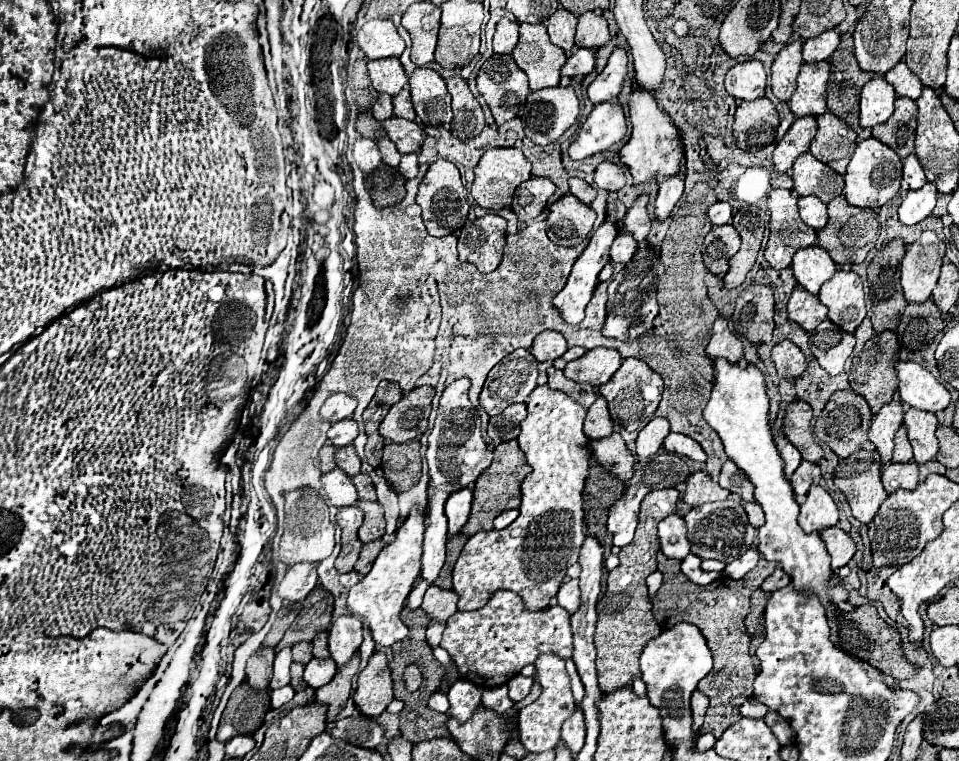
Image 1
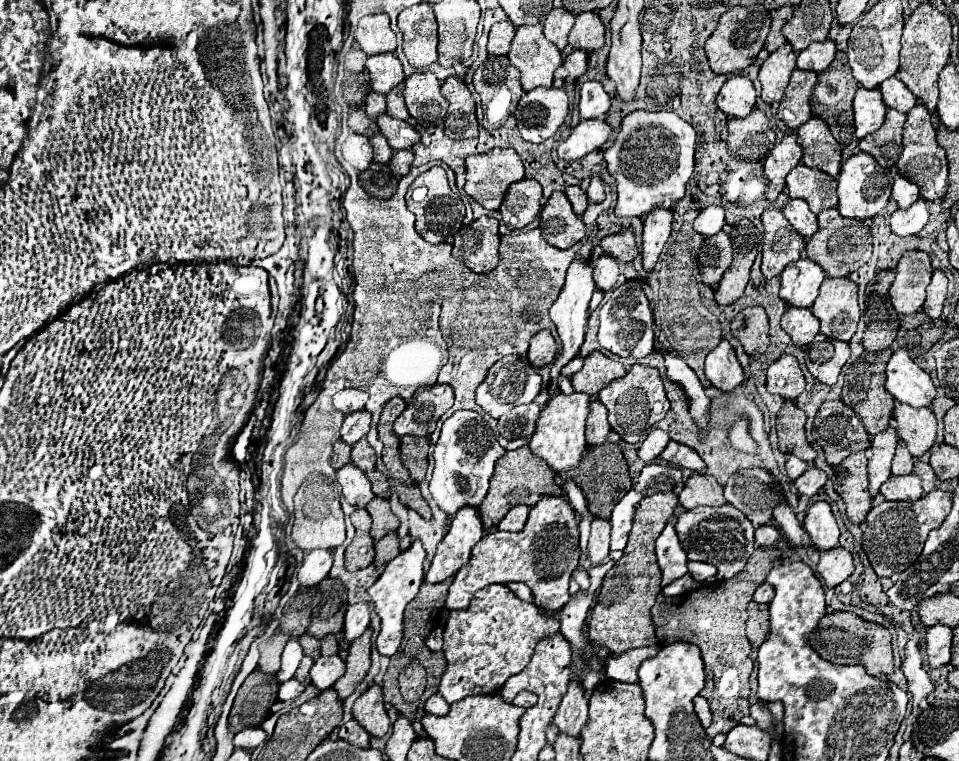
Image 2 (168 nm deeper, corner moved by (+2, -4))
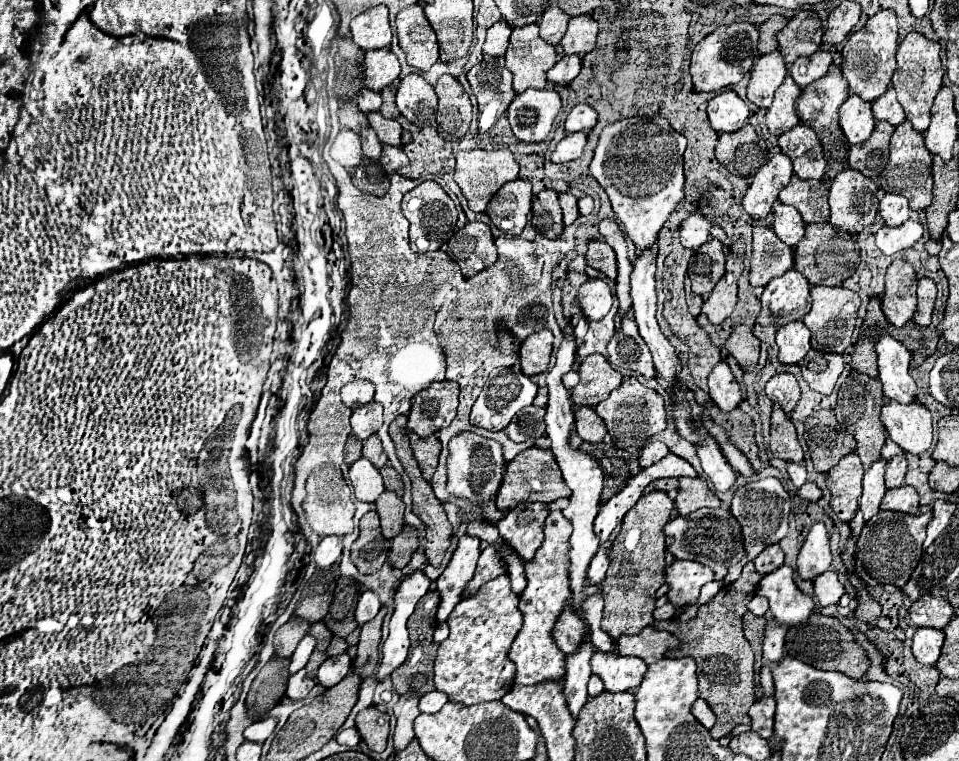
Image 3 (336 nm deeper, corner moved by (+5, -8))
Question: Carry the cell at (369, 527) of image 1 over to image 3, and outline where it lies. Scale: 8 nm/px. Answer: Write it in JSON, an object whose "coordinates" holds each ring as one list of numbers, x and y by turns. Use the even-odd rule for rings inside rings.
{"coordinates":[[383,492,375,502,375,512,381,518,381,534,385,538,395,538,403,528,405,504,393,492]]}

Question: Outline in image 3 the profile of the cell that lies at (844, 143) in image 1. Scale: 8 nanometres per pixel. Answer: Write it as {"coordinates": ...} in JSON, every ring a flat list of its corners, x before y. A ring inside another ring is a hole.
{"coordinates":[[797,124,789,132,779,136,781,152,793,160,793,170,799,178,821,178,827,168,823,146,813,128]]}

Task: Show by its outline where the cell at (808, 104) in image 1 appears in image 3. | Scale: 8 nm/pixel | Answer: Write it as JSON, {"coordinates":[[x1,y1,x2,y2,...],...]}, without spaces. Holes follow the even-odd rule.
{"coordinates":[[787,74,783,84,777,88,775,100,765,116,765,124,771,134,781,136,785,130,791,130,801,122,795,112,795,100,799,98,799,94,801,86,797,86,797,82]]}

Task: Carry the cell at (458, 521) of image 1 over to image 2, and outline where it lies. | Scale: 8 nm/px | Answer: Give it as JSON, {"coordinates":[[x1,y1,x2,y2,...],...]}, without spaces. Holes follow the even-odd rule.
{"coordinates":[[466,506,452,518,448,534,438,544,432,558,432,568,426,574,426,582,444,582,454,576,462,566,470,562,472,548,484,536,482,520,476,510]]}

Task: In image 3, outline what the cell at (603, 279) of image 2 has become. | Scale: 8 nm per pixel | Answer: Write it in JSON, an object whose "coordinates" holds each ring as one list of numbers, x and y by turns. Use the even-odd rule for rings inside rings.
{"coordinates":[[589,278,579,288,577,300,587,320,601,320,613,304,613,290,605,278]]}

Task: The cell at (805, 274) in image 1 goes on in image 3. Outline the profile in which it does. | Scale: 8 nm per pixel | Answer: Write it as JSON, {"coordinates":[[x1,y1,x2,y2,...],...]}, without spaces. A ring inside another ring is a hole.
{"coordinates":[[795,268,783,276,773,278,761,296,761,314,759,324,783,326,793,320,801,320,811,310,811,284]]}

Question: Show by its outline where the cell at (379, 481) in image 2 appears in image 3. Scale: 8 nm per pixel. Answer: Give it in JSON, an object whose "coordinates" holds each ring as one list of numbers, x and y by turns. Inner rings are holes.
{"coordinates":[[383,466,381,470,379,470,383,476,383,482,385,482,385,488,389,490,389,492,395,492,397,496,403,496,403,482,401,482,401,478,399,478,399,474,393,470,393,468,389,468,389,466]]}

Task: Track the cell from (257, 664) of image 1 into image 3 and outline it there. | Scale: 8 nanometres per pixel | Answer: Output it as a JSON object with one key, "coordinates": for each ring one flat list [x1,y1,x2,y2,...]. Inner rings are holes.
{"coordinates":[[291,618,287,624,283,624,275,632,275,640,273,640,275,656,277,658,291,658,295,646,307,634,307,630,309,630,309,622,299,620,299,618]]}

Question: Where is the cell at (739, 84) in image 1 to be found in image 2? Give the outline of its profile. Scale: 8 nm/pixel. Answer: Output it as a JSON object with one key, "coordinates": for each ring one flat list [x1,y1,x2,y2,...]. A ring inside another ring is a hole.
{"coordinates":[[730,76,718,98,716,106,728,116,728,118,746,118,756,102,756,90,746,76]]}

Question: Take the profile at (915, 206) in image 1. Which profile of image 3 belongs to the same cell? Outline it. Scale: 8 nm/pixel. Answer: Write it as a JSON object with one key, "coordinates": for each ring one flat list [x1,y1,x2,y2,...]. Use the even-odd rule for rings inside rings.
{"coordinates":[[909,218,901,226,881,226,875,234,875,244,877,248,891,256,899,250,911,248,919,238,923,236,923,224,917,218]]}

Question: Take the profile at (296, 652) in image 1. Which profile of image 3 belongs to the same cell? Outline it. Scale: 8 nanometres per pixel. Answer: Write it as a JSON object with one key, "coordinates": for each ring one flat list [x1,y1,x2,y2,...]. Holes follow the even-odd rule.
{"coordinates":[[315,622,315,624,309,628,309,634,313,634,313,638,317,638,317,650,319,650,319,652,325,652,327,646,329,646,329,642,331,642,331,636,333,636,333,634,329,634,329,630,325,628,325,624,323,624,323,622]]}

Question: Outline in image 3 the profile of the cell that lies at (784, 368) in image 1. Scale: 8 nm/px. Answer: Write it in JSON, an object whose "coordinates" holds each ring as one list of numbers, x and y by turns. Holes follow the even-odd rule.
{"coordinates":[[781,372,781,374,775,374,769,382,767,382,767,388,765,388,769,400,773,400,775,404,779,404,785,414,791,414,795,404,799,402,799,396,801,396,801,390,799,390,799,384,795,380,795,376,791,372]]}

